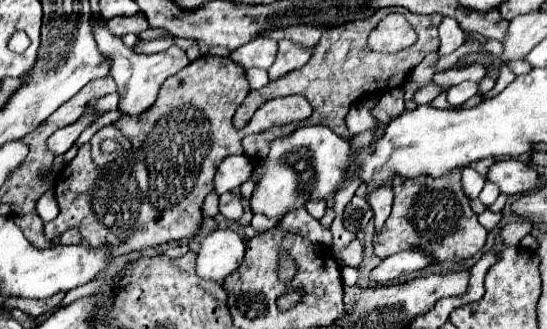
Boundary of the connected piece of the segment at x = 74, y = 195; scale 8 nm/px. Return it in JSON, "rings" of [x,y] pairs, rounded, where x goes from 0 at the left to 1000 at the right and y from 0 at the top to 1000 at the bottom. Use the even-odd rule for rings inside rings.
{"rings":[[[366,170],[362,182],[347,188],[325,225],[311,231],[289,280],[285,310],[260,340],[256,353],[223,353],[212,371],[212,389],[230,401],[241,426],[241,462],[230,474],[216,474],[190,511],[179,511],[165,486],[165,438],[143,450],[143,468],[106,535],[99,590],[110,626],[110,650],[95,675],[80,678],[80,714],[95,726],[124,693],[146,693],[154,736],[176,754],[176,742],[205,742],[212,772],[234,772],[245,760],[267,760],[278,748],[293,748],[300,736],[351,723],[362,705],[369,675],[369,620],[373,602],[391,578],[391,529],[402,492],[424,468],[442,468],[442,413],[446,407],[484,398],[505,377],[527,377],[559,365],[570,347],[570,322],[548,286],[501,298],[479,316],[468,334],[453,377],[435,395],[424,383],[424,353],[435,316],[457,280],[453,243],[446,231],[446,207],[420,176],[399,170]]]}

